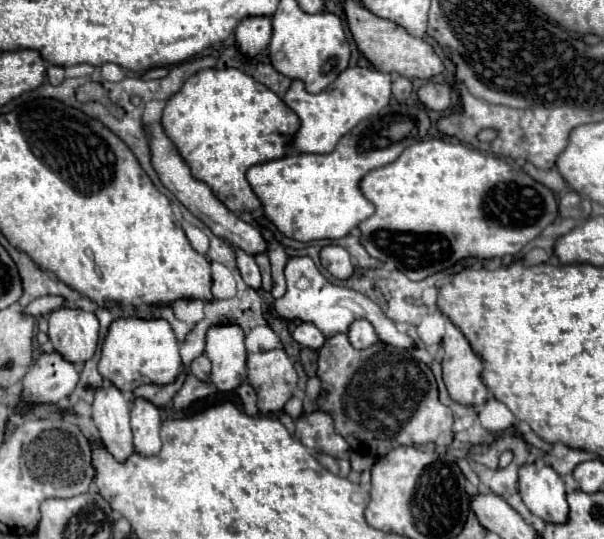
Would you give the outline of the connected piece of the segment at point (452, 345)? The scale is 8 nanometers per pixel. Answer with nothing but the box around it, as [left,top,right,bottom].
[442,319,488,405]

